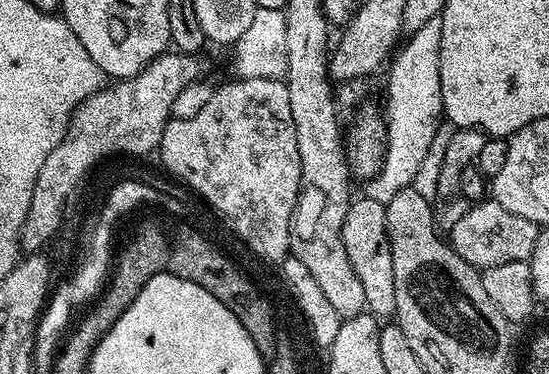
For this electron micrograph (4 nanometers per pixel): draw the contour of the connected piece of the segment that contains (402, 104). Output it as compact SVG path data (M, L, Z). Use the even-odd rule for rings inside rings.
M439 17L429 19L421 31L410 34L406 38L407 46L400 48L390 62L391 74L387 77L387 109L385 105L385 120L387 123L387 150L383 156L383 166L376 177L366 182L365 196L377 199L377 203L386 205L397 191L412 188L414 176L420 171L428 154L429 145L433 142L434 133L438 131L440 122L444 120L443 100L441 99L441 71L439 70L439 52L441 51L441 23Z

